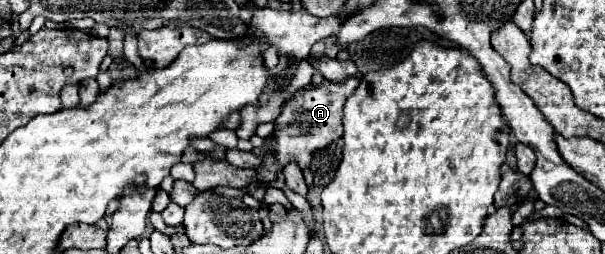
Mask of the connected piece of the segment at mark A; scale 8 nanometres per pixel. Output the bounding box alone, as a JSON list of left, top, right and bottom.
[275,76,360,170]

